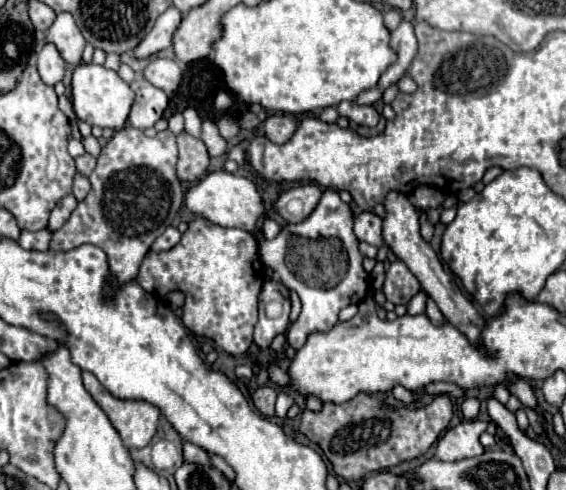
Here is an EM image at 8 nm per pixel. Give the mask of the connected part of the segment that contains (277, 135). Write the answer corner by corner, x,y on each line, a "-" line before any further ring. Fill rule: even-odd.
274,114
264,122
264,134
274,144
288,142
296,130
296,120
286,114

